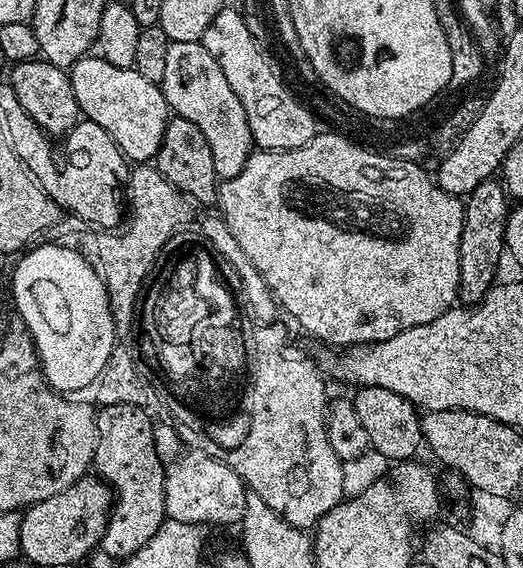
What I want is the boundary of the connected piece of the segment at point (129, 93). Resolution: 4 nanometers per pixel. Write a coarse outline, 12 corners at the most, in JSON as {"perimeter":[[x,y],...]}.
{"perimeter":[[77,58],[81,115],[129,163],[151,163],[170,117],[135,68]]}

